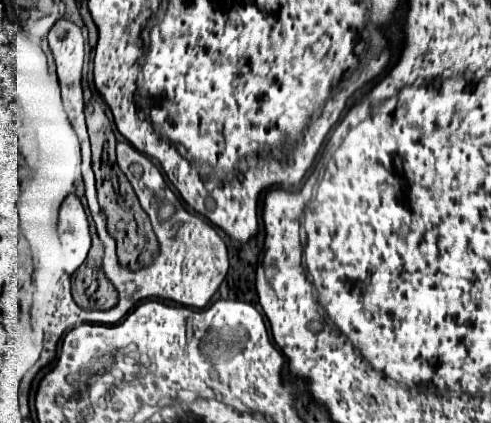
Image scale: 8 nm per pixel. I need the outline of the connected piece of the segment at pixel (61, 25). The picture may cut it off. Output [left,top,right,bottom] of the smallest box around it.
[49,19,83,127]

